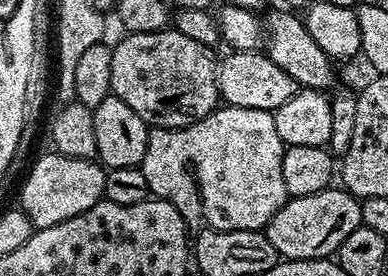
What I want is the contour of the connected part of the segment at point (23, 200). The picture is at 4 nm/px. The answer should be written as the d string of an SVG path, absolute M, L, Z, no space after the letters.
M58 152L50 153L43 154L35 163L30 163L26 171L27 179L19 190L18 205L29 216L32 227L41 230L53 224L61 224L61 220L81 216L81 212L89 212L93 204L104 201L107 179L107 170L98 161L91 158L74 158Z

